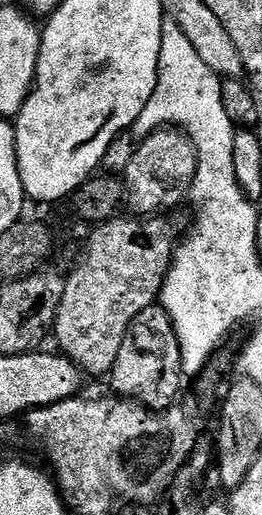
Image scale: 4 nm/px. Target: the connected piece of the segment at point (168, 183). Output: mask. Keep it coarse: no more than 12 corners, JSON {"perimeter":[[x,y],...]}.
{"perimeter":[[177,128],[136,143],[123,202],[153,216],[177,202],[197,171]]}

